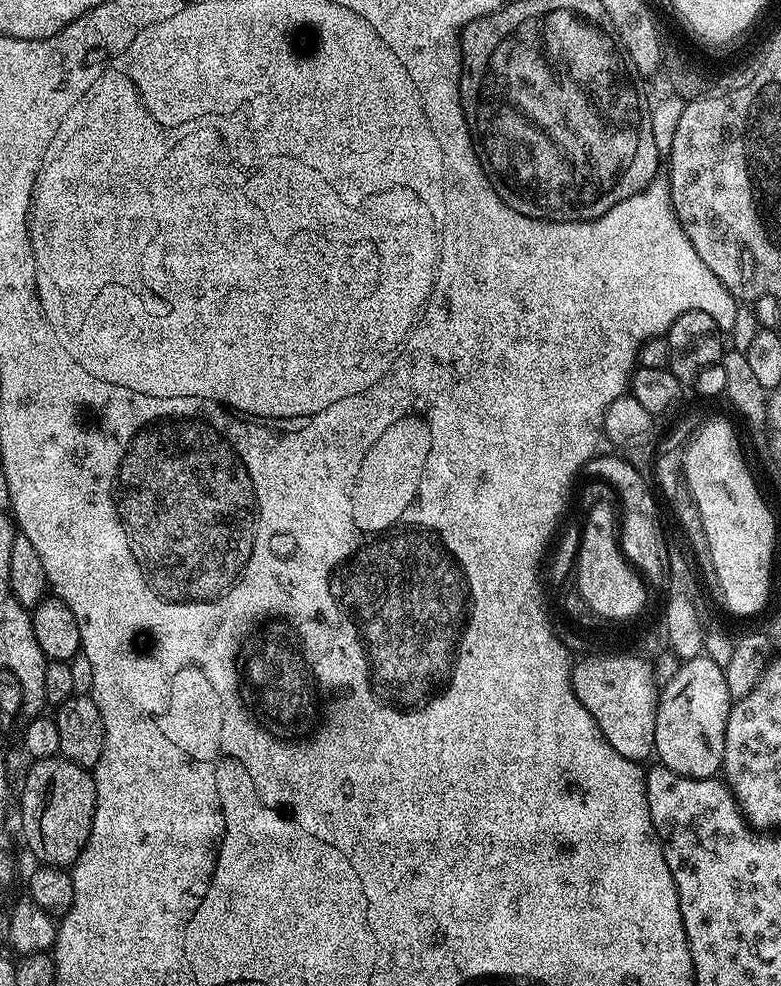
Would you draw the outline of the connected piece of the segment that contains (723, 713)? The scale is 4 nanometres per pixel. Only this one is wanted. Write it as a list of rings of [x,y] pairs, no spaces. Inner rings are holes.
[[[706,654],[703,656],[696,656],[693,660],[683,661],[678,670],[678,674],[674,674],[674,678],[670,678],[670,682],[663,685],[659,689],[658,699],[656,702],[656,729],[654,730],[654,742],[656,743],[654,752],[658,757],[660,755],[659,763],[665,768],[674,770],[678,774],[683,776],[689,776],[690,778],[698,778],[699,780],[707,780],[715,777],[717,773],[721,771],[724,763],[724,747],[726,746],[726,728],[728,722],[728,715],[733,706],[732,695],[728,693],[728,687],[726,686],[726,678],[724,677],[724,669],[719,668],[712,659]]]

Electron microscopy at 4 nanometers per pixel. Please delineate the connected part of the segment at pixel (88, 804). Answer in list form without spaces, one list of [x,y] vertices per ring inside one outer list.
[[[63,758],[37,760],[33,768],[24,776],[24,789],[20,792],[20,828],[28,848],[44,866],[62,868],[75,864],[80,851],[86,846],[92,829],[92,819],[96,809],[96,782],[87,768]]]

